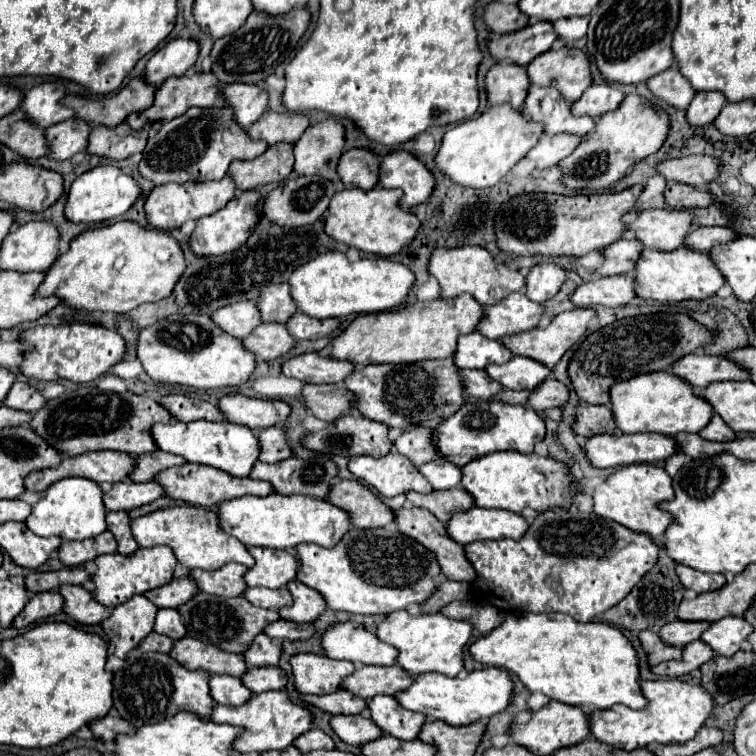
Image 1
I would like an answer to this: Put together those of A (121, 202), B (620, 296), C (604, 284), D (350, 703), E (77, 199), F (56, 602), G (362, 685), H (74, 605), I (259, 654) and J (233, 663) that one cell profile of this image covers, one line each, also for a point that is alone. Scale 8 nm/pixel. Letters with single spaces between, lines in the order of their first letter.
A E
B C
D
F
G
H
I
J

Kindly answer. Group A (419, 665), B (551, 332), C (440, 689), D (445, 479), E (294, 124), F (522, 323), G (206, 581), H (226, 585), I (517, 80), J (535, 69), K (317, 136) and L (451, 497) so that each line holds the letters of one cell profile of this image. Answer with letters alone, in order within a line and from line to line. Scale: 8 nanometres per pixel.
A
B
C
D
E
F
G H
I
J
K
L

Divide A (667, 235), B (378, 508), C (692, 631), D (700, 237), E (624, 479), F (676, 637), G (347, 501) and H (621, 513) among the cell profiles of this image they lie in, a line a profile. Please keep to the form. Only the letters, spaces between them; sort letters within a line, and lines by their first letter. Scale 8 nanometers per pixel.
A
B G
C F
D
E H

